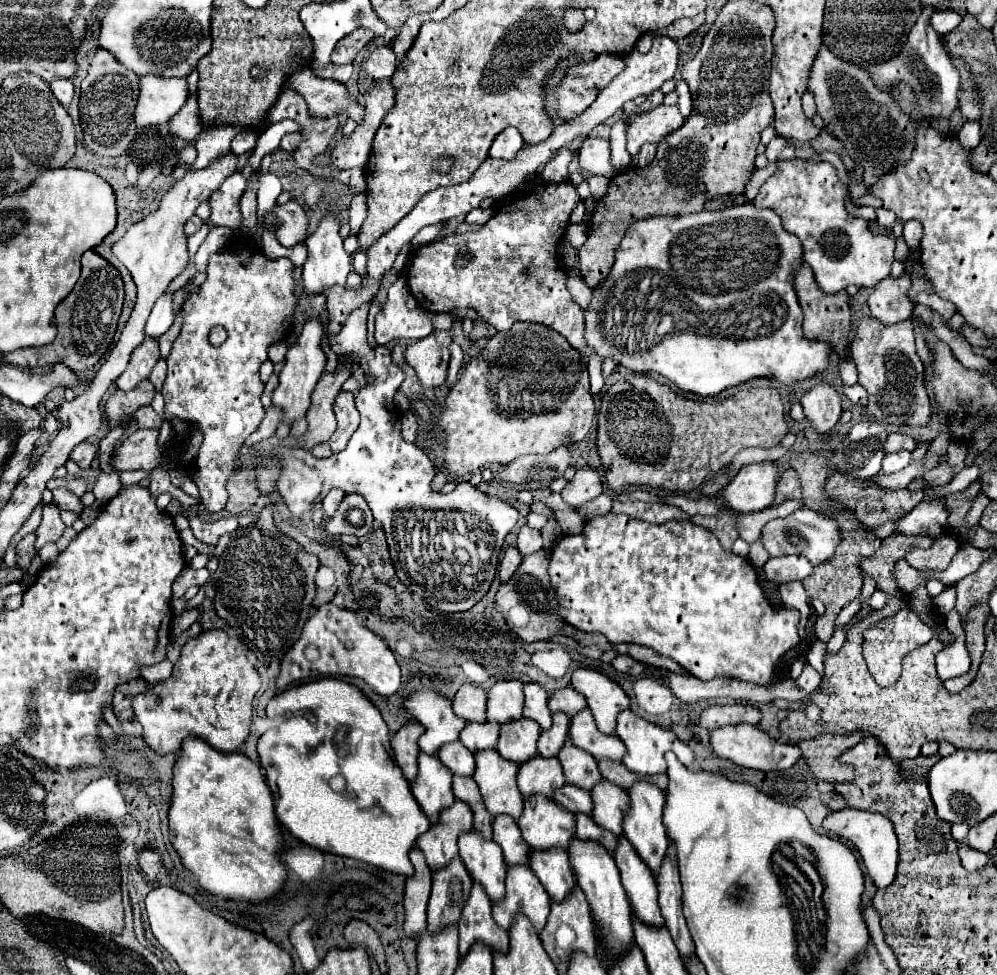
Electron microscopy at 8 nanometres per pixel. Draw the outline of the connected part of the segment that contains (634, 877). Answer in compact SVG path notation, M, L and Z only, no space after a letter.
M621 836L615 850L615 862L621 872L621 884L627 892L633 916L653 928L663 928L663 916L657 904L657 882L651 870L637 856L627 838Z

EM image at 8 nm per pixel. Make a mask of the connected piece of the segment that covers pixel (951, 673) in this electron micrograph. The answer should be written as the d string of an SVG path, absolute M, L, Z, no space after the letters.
M951 610L947 614L945 624L955 634L955 642L953 642L953 646L941 650L937 654L937 658L935 658L937 672L939 678L941 678L941 682L965 674L969 670L969 666L971 666L971 660L969 660L969 654L967 654L967 648L965 648L965 630L959 624L957 610Z

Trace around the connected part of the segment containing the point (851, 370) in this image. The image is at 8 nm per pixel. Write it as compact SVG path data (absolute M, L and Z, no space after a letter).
M843 358L839 364L839 372L841 372L841 380L845 386L853 386L857 384L857 370L851 358Z

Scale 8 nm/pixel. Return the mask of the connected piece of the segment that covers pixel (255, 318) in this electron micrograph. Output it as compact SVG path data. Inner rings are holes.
M231 242L229 246L233 248L223 248L209 258L207 280L197 294L191 294L191 298L183 302L181 310L185 312L185 322L167 356L169 370L161 388L165 414L159 416L151 406L143 406L133 416L139 428L161 428L163 418L183 418L203 430L203 442L195 458L195 468L199 470L195 484L201 504L209 512L221 512L225 508L225 482L237 466L239 448L263 420L259 398L265 384L259 378L259 366L267 360L269 344L287 336L297 302L293 294L291 260L269 260L255 250L253 260L243 266L235 256L235 246L241 246L241 242ZM217 324L227 328L223 346L209 344L209 330Z

